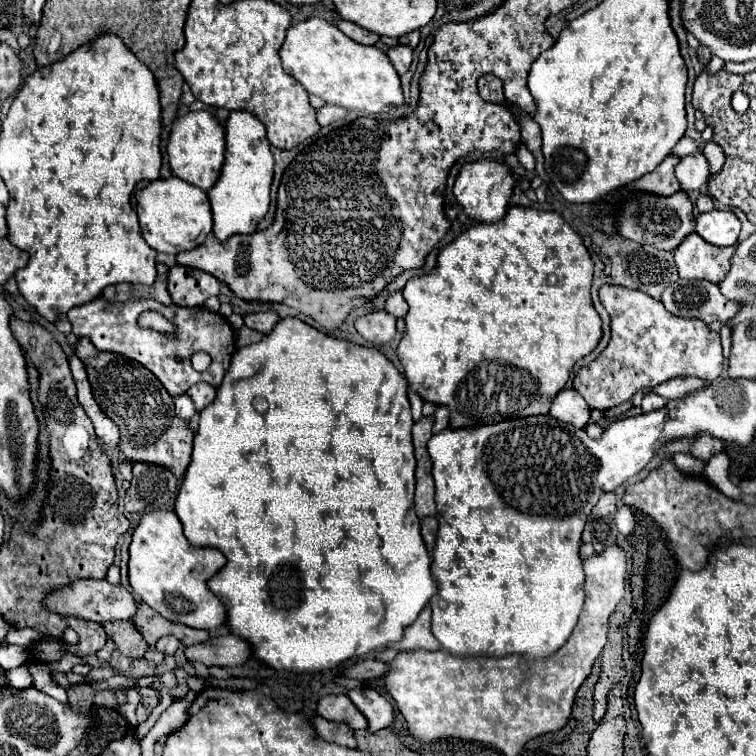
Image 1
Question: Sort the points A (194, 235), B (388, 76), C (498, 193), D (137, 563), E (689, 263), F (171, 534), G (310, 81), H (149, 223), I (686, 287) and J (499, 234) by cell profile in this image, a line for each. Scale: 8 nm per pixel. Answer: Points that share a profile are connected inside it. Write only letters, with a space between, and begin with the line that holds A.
A H
B G
C
D F
E
I
J

